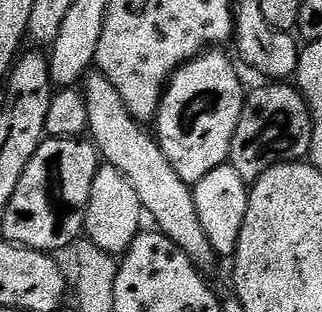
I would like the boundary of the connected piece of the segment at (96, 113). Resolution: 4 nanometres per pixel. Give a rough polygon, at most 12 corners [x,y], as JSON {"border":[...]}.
{"border":[[82,81],[87,132],[200,270],[217,257],[192,185],[113,82]]}

